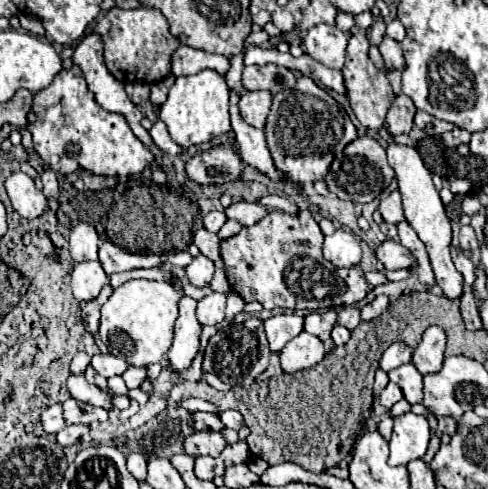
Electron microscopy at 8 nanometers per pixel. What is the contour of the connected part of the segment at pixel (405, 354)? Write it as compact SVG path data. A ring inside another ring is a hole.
M398 341L398 343L392 343L384 351L384 355L380 357L380 369L384 369L388 373L388 371L392 371L392 369L396 369L396 367L400 367L404 363L408 363L410 359L412 359L412 349L406 343Z

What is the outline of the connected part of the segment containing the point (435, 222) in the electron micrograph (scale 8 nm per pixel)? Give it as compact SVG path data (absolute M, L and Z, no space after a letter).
M388 145L388 161L392 165L392 169L396 171L396 179L398 179L398 189L402 193L402 203L404 203L404 215L406 221L412 225L412 229L418 233L418 237L424 241L428 255L430 255L430 263L436 275L436 283L440 285L440 289L444 291L444 297L448 299L460 299L462 295L462 287L464 287L464 277L460 275L460 271L454 267L452 257L450 257L450 241L452 241L452 231L450 231L450 219L446 217L444 205L440 201L438 191L434 189L432 183L432 175L430 171L424 167L422 157L418 155L418 151L414 147L408 145Z

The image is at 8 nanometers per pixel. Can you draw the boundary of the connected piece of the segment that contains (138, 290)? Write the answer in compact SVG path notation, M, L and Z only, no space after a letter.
M134 279L112 291L102 307L98 337L112 355L120 355L130 367L160 363L172 345L172 329L178 317L178 291L164 281Z

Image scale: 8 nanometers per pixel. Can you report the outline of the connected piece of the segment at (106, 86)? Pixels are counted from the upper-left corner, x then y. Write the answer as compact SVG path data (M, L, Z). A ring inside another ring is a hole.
M88 33L86 37L82 37L82 41L78 43L78 47L74 49L72 61L74 61L74 65L78 65L78 67L82 69L84 79L88 81L88 87L90 87L90 91L94 93L96 101L98 101L106 111L114 111L114 113L124 115L126 121L130 123L134 135L136 135L142 143L148 145L148 143L150 143L150 133L140 125L142 113L140 113L140 109L128 99L128 95L126 95L126 91L124 91L124 83L120 83L118 79L114 79L114 77L108 73L108 69L106 69L106 65L104 65L104 59L102 59L102 49L104 49L104 41L100 39L100 35Z

